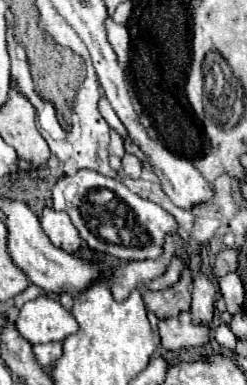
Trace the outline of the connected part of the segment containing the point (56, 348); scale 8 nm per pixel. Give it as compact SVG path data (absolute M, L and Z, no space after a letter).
M46 343L46 345L34 345L34 355L38 363L44 367L52 367L62 357L62 343Z

